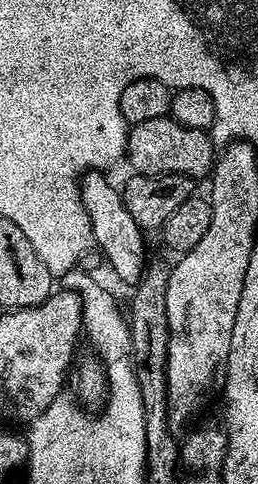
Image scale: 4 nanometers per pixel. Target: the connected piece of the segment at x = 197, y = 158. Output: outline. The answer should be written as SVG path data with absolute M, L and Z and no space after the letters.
M172 116L159 120L143 120L143 124L128 127L126 140L127 162L138 174L184 174L186 178L200 180L215 165L215 143L206 131L187 128Z

